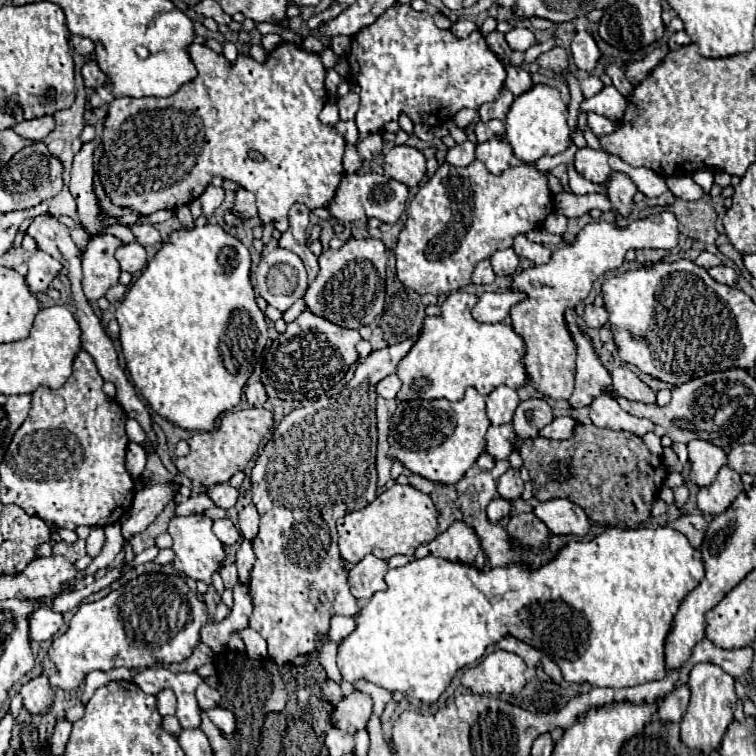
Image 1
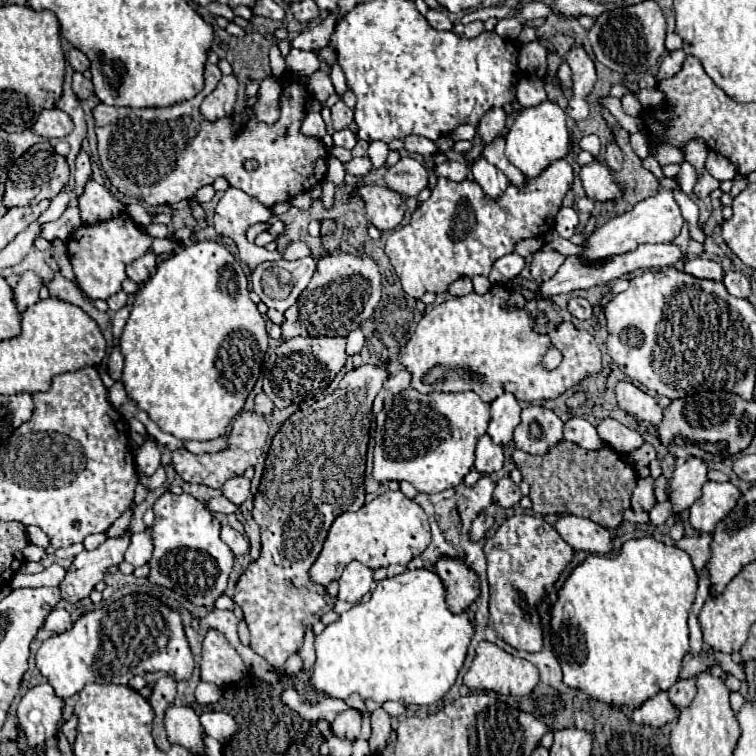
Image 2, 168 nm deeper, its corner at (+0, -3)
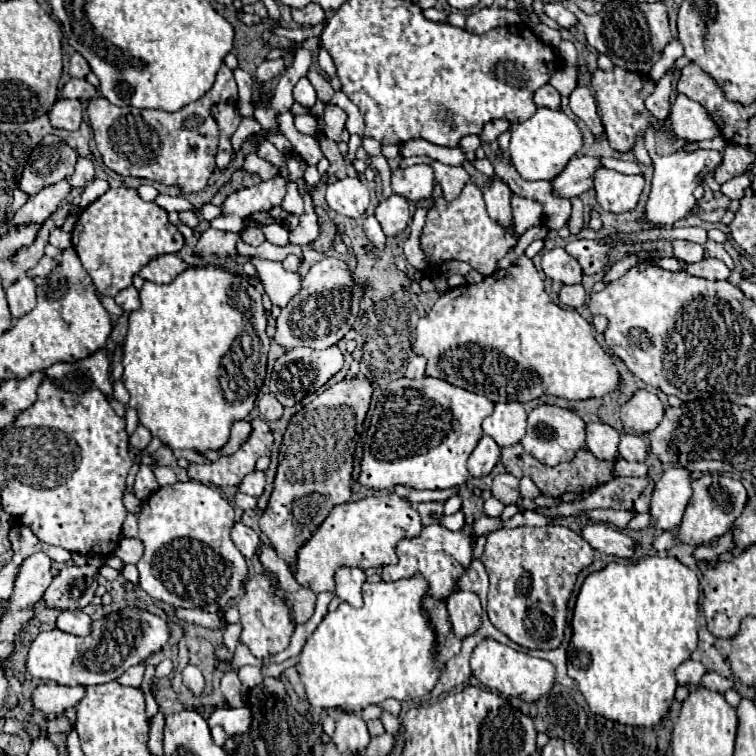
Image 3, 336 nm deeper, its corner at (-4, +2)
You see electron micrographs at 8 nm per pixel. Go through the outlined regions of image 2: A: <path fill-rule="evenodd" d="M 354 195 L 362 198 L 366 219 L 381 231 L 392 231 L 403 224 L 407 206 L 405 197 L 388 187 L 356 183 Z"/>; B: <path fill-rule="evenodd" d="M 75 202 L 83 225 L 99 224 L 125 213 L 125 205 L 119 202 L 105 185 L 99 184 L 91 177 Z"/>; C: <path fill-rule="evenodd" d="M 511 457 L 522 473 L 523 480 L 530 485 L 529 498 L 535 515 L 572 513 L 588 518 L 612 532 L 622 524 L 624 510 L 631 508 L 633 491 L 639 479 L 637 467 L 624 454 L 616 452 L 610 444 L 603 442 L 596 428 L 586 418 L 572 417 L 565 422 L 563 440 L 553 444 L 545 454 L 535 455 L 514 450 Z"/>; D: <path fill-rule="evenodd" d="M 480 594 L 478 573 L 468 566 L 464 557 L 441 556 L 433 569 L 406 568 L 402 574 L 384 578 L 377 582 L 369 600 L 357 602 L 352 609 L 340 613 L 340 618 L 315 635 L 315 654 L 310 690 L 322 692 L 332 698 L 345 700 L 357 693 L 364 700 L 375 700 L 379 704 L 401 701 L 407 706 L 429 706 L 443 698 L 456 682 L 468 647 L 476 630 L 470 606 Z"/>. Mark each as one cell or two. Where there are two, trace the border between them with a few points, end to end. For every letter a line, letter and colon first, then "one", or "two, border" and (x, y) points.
A: one
B: one
C: two, border (563, 439), (588, 449), (598, 448), (603, 442)
D: two, border (433, 568), (446, 589), (447, 606), (454, 612), (469, 608)

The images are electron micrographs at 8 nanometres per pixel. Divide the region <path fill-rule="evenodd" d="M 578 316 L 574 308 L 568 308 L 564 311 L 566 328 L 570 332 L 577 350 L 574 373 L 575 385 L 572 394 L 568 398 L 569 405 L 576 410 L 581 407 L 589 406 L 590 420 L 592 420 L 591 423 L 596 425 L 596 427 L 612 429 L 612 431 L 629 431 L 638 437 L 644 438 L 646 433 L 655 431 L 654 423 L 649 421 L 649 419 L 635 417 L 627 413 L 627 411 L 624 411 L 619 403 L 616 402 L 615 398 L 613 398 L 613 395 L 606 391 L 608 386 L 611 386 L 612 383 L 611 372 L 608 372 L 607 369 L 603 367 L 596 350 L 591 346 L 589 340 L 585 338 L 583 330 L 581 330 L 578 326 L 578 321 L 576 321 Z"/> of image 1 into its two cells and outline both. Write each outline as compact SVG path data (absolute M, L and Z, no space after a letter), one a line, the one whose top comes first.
M568 308L564 311L566 328L570 332L577 350L574 373L575 385L568 398L569 405L576 410L591 405L591 401L602 395L613 398L613 395L606 391L612 383L611 372L603 367L596 350L585 338L583 330L576 321L578 316L574 308Z
M602 395L589 405L590 420L596 427L612 431L629 431L644 438L646 433L655 431L655 425L646 418L635 417L624 411L615 398Z

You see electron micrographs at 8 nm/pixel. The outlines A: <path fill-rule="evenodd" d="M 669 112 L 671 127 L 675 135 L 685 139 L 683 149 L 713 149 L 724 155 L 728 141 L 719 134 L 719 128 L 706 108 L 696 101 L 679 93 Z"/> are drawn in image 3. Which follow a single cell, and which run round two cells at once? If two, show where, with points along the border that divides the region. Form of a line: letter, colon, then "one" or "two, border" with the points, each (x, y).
A: two, border (719, 134), (708, 139), (687, 141)

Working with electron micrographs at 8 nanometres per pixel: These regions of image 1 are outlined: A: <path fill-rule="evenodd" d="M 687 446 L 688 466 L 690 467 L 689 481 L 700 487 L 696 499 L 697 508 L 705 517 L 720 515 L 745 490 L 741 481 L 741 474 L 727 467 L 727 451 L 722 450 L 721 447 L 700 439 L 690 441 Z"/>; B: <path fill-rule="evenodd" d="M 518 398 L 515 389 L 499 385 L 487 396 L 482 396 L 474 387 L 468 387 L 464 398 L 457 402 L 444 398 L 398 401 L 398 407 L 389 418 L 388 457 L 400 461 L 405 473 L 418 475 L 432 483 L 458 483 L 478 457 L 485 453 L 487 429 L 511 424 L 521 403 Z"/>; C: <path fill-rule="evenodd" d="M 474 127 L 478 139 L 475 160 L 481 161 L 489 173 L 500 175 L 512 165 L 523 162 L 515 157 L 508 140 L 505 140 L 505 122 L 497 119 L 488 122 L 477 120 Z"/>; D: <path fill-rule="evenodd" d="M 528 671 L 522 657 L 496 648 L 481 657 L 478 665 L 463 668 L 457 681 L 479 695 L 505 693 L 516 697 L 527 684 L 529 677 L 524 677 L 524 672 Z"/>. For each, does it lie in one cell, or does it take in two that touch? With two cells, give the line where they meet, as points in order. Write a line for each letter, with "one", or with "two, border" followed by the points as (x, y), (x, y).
A: two, border (726, 466), (723, 465), (717, 471), (712, 482), (700, 488)
B: two, border (485, 396), (485, 414), (491, 425)
C: two, border (504, 138), (494, 136), (477, 143)
D: one

